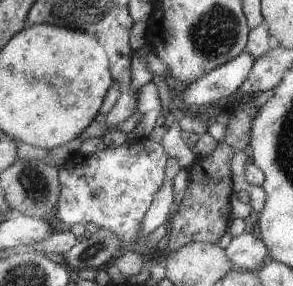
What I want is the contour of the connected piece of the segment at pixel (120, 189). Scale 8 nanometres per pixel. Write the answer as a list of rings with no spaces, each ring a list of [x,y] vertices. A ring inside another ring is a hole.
[[[150,137],[126,141],[118,147],[106,146],[91,154],[74,154],[58,167],[62,193],[57,217],[70,226],[94,223],[118,234],[126,243],[136,241],[143,219],[164,185],[168,157],[164,147]]]

